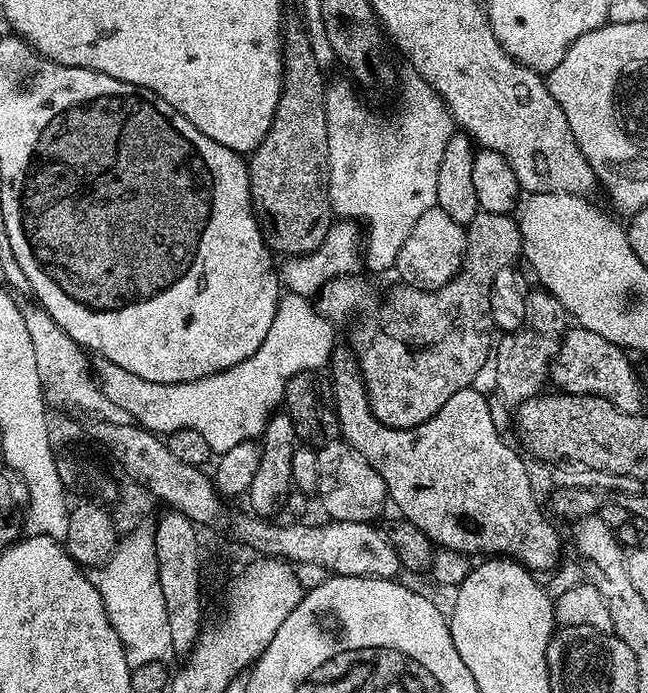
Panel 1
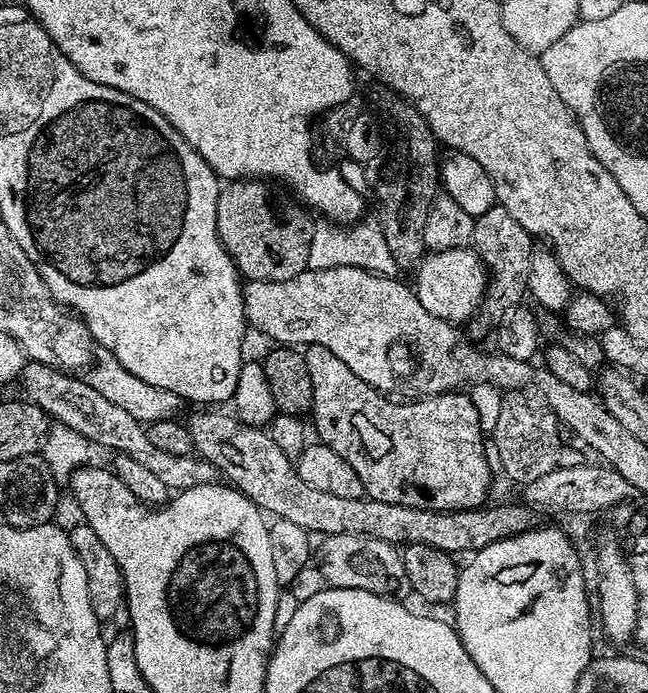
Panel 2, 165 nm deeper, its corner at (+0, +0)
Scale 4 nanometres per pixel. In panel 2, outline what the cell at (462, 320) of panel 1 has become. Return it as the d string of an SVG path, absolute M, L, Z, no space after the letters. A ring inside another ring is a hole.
M494 206L486 210L486 214L475 217L473 226L474 247L476 253L480 255L480 261L485 269L495 279L489 283L484 297L484 303L480 306L480 311L467 321L466 332L469 337L484 336L488 331L491 333L505 316L508 302L508 280L504 276L520 276L532 271L532 253L534 251L534 237L529 234L518 222L506 211L505 208Z

